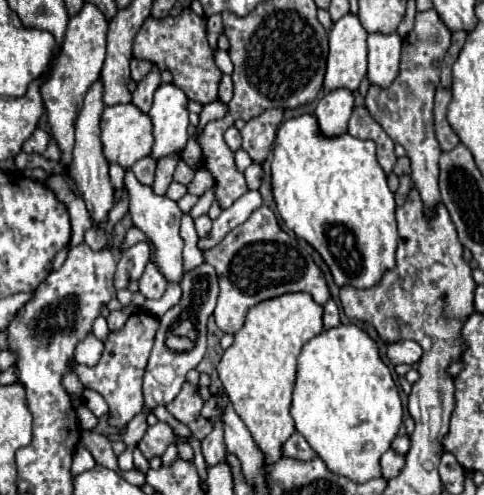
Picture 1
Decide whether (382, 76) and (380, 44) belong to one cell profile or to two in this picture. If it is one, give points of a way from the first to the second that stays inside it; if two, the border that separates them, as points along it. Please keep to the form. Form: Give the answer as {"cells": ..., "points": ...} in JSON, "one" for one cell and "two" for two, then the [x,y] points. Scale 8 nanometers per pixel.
{"cells":"one","points":[[384,60]]}

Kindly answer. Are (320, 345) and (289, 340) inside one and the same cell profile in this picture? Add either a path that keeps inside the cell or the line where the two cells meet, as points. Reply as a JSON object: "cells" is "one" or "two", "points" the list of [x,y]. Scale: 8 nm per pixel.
{"cells":"two","points":[[295,422],[293,416],[291,416],[290,409],[296,382],[297,358],[301,353],[301,348],[324,329]]}

